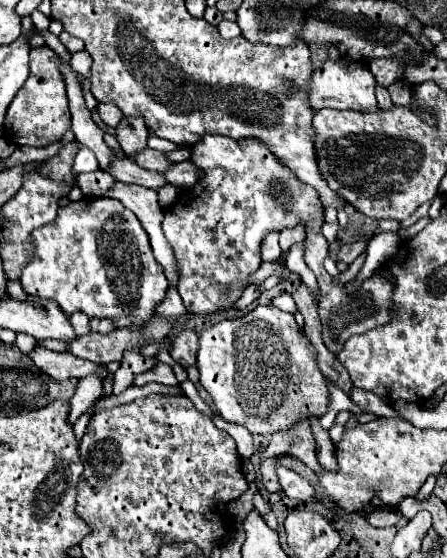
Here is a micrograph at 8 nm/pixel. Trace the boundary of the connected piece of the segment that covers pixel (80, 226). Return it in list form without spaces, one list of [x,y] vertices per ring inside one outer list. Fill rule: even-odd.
[[[117,200],[69,202],[53,222],[33,230],[31,244],[33,254],[21,270],[21,286],[31,296],[55,298],[65,314],[83,312],[107,318],[117,328],[133,328],[145,326],[165,298],[167,278],[151,254],[147,234],[135,214]],[[99,244],[107,244],[107,268]]]

